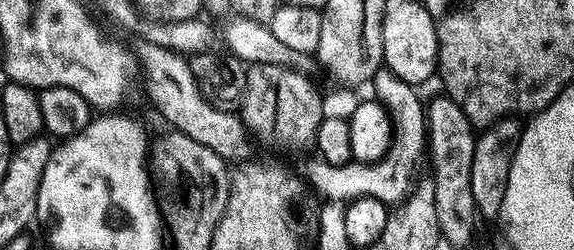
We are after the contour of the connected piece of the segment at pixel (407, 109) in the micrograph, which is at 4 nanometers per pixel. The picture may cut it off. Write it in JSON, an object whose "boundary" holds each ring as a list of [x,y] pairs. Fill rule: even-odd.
{"boundary":[[[380,69],[371,79],[377,85],[376,101],[389,112],[393,121],[393,144],[388,154],[380,162],[355,162],[347,166],[327,164],[314,160],[309,166],[307,182],[322,194],[322,199],[341,200],[348,203],[354,198],[374,198],[386,204],[401,204],[409,197],[418,177],[417,165],[427,154],[427,106],[416,89],[408,86],[390,70]],[[414,177],[414,178],[413,178]],[[313,185],[313,186],[312,186]]]}

